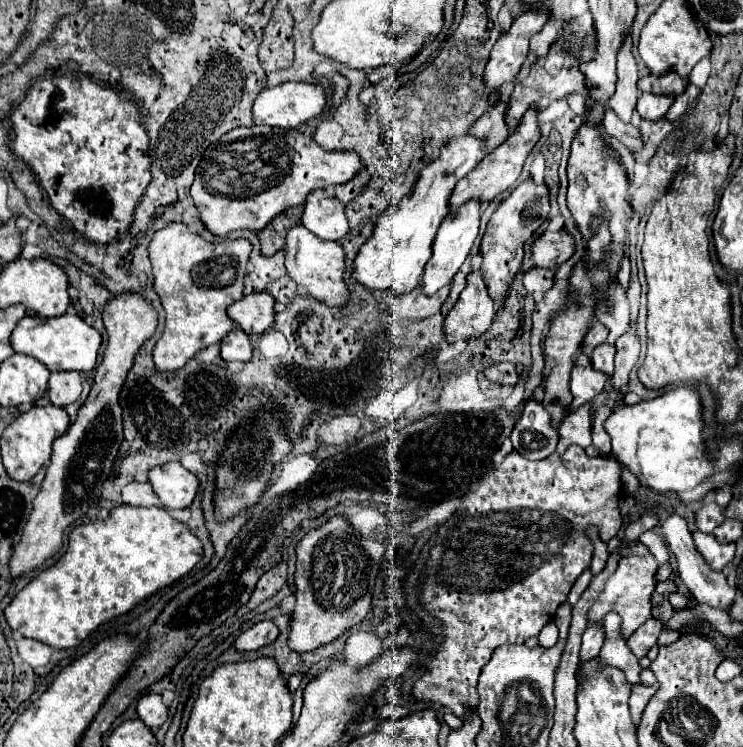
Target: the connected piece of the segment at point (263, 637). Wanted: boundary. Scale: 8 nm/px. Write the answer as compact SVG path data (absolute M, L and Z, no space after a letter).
M262 620L262 622L256 622L254 626L250 626L246 632L242 632L236 638L234 646L238 650L258 650L260 646L266 646L272 640L276 640L278 634L280 634L278 626L272 620Z

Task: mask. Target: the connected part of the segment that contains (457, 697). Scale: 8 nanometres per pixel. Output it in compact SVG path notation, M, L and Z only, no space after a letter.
M570 448L568 454L568 460L548 456L532 462L512 452L494 472L482 478L476 492L464 496L456 514L438 528L422 578L422 604L444 622L446 638L428 672L412 688L418 700L448 706L458 718L464 716L464 706L476 708L476 682L492 652L502 644L524 644L526 638L538 636L554 620L558 606L566 602L576 578L590 566L594 544L586 528L596 526L602 542L618 534L622 526L618 508L622 500L620 464L614 458L588 458L584 448Z

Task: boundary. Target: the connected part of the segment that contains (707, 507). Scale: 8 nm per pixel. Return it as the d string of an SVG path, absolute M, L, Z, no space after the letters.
M708 494L708 496L704 498L704 506L696 510L696 524L698 524L698 530L708 532L708 534L714 532L714 528L720 526L720 524L726 520L724 512L726 512L726 506L716 504L714 494Z

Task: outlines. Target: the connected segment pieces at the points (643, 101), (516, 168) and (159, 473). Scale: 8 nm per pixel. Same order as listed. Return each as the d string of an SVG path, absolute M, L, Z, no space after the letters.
M640 94L636 110L646 120L660 120L666 116L668 108L672 106L672 96L658 96L658 94Z
M530 108L524 114L518 128L508 136L508 140L504 140L504 144L500 144L494 152L484 156L482 162L476 166L476 170L472 170L464 180L460 180L460 184L456 184L456 188L452 192L452 198L450 198L450 214L456 212L462 204L466 204L470 200L476 200L480 204L482 202L492 202L498 194L508 190L508 186L512 186L518 180L526 156L530 154L530 150L534 148L534 144L540 138L540 128L538 128L538 122L536 122L536 114L538 114L536 108Z
M166 462L148 470L148 482L166 510L188 508L198 490L198 478L180 462Z

